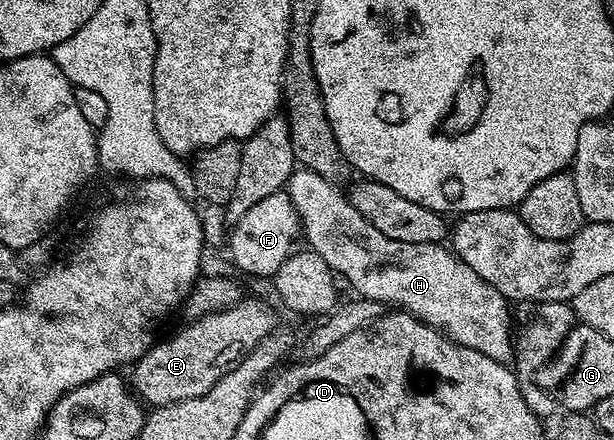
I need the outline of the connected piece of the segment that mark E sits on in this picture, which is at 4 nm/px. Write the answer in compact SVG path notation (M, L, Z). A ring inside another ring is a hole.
M240 299L227 309L194 318L168 341L160 340L152 345L151 350L135 362L130 384L151 407L177 403L181 399L197 399L276 329L275 313L265 302Z

